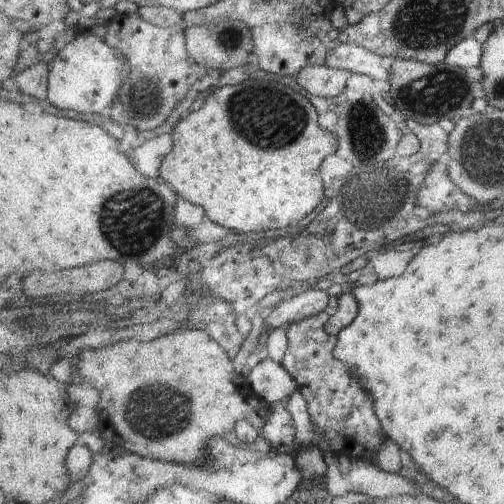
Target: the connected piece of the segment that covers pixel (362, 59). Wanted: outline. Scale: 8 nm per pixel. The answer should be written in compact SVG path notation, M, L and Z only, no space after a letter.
M341 43L327 56L325 66L365 74L375 80L389 80L391 68L383 66L383 57L355 43Z

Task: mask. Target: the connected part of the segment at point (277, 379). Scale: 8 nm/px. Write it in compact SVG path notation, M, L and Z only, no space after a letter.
M264 359L246 371L247 382L251 390L263 400L285 403L291 394L299 388L295 379L282 364Z

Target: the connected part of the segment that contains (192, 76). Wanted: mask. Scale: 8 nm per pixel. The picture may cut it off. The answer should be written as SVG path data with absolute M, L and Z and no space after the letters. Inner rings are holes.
M138 12L115 14L107 26L105 42L127 56L131 65L131 80L122 88L119 104L113 106L117 124L133 126L137 131L155 130L165 124L189 90L204 94L219 84L222 71L202 67L190 55L183 26L155 26L141 18Z

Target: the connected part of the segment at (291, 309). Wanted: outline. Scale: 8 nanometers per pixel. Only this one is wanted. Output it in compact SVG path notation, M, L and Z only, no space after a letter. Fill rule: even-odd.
M308 288L297 296L280 302L265 319L265 328L288 326L292 322L329 311L330 294L327 290Z

